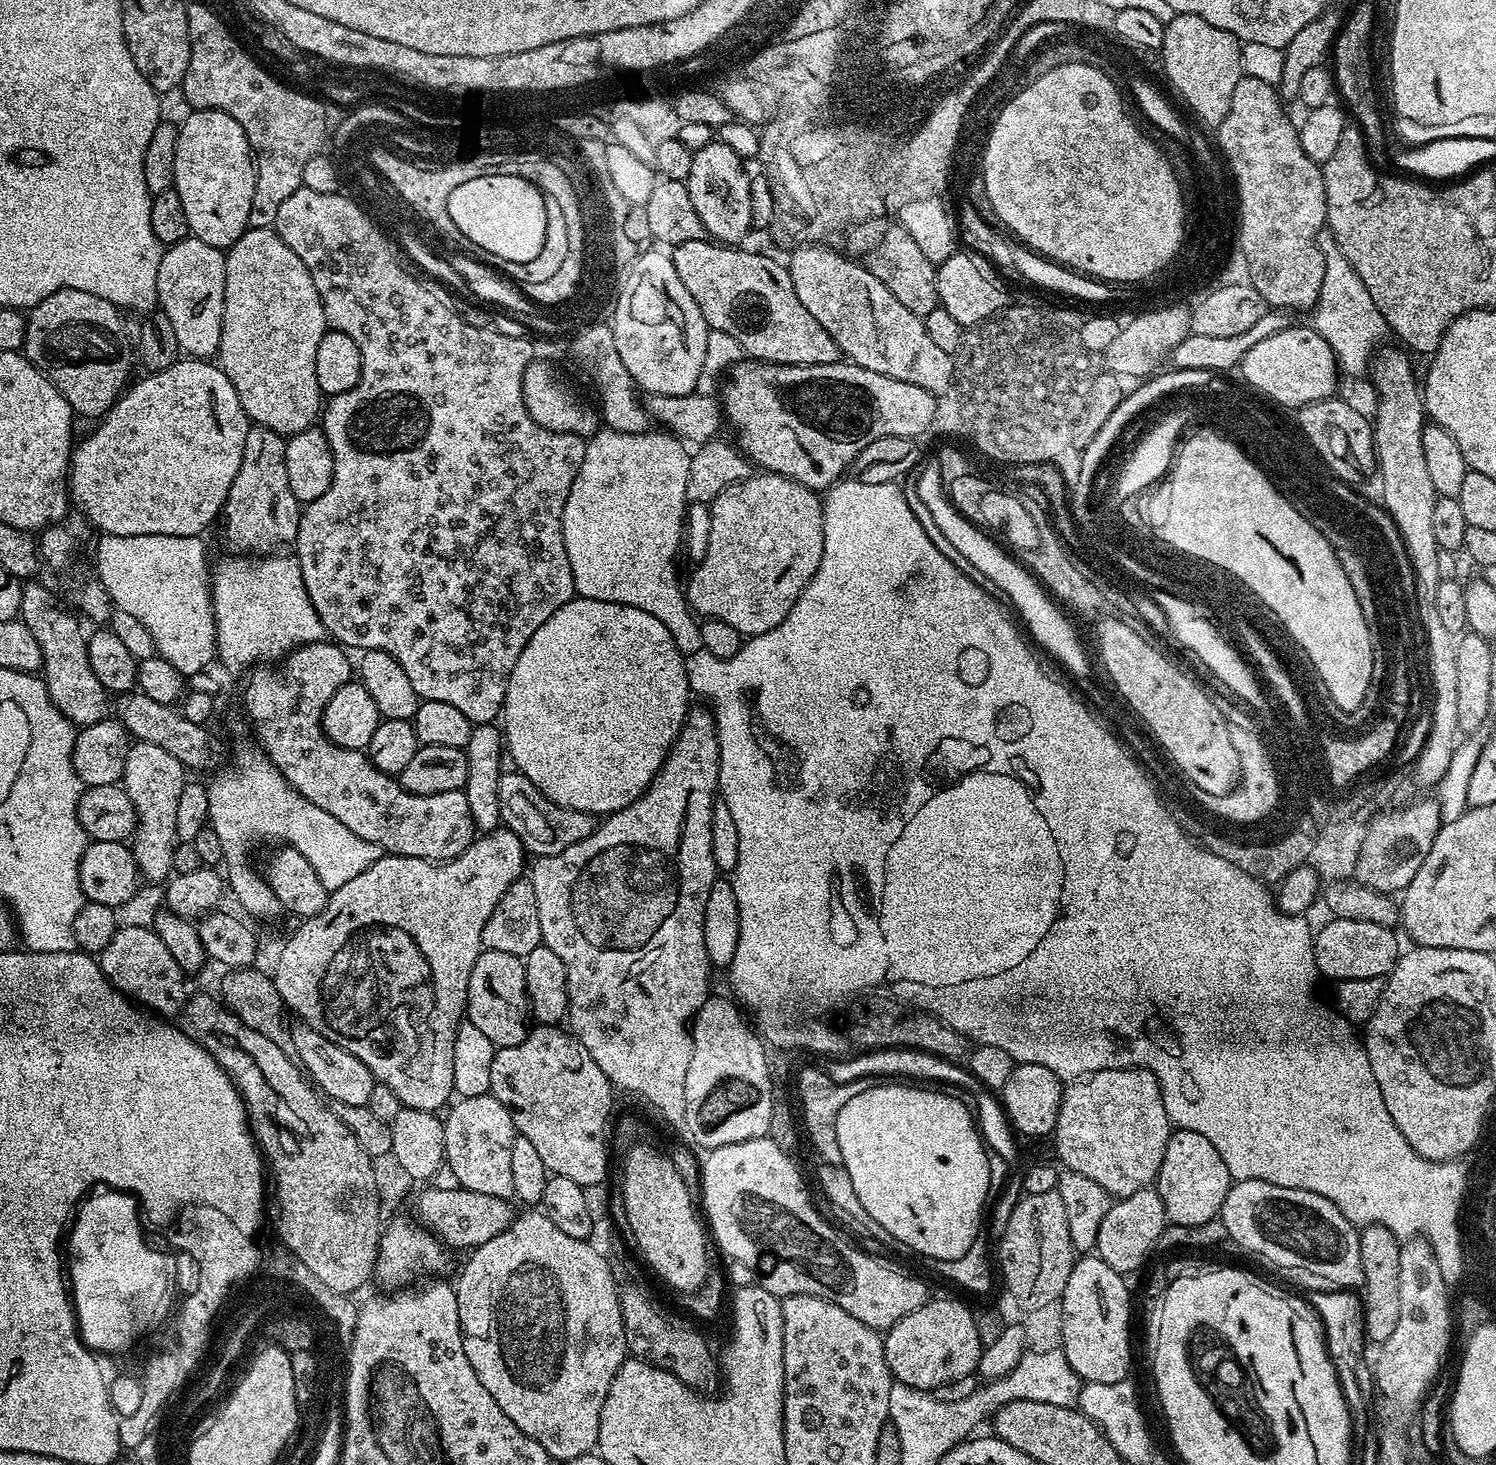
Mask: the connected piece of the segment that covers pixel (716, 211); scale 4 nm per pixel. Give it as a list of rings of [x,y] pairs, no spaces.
[[[719,138],[695,149],[690,162],[690,174],[686,181],[690,202],[702,218],[705,233],[713,241],[725,246],[736,246],[754,228],[752,223],[752,182],[750,172],[744,169],[745,161]]]

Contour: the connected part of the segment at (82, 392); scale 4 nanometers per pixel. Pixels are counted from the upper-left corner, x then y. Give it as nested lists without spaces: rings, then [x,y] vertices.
[[[63,288],[50,294],[50,298],[38,302],[27,313],[22,354],[48,377],[48,381],[62,394],[62,398],[66,398],[77,417],[103,417],[129,383],[128,371],[132,368],[132,360],[134,364],[134,344],[126,336],[125,321],[120,316],[121,309],[106,302],[106,298],[98,298],[94,294],[86,294],[86,290],[73,288]]]

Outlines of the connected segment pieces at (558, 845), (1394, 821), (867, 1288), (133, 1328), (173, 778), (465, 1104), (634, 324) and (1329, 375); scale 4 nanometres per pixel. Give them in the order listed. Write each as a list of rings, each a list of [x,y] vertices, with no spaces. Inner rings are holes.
[[[517,770],[514,773],[501,775],[498,782],[498,806],[500,807],[500,823],[510,829],[522,842],[525,853],[533,857],[562,854],[566,846],[574,846],[574,842],[582,842],[591,832],[596,831],[598,824],[590,812],[579,812],[558,806],[548,800]]]
[[[1435,799],[1416,800],[1405,808],[1395,808],[1378,812],[1369,821],[1362,839],[1366,850],[1360,850],[1355,870],[1359,883],[1385,894],[1403,893],[1414,874],[1418,874],[1418,866],[1422,866],[1426,854],[1430,854],[1430,846],[1434,846],[1434,838],[1440,833],[1441,825]]]
[[[759,1136],[741,1144],[713,1148],[703,1157],[702,1201],[704,1200],[704,1208],[702,1204],[702,1212],[706,1217],[706,1224],[710,1229],[710,1236],[714,1241],[715,1247],[717,1244],[725,1252],[729,1261],[737,1260],[742,1262],[743,1265],[748,1266],[758,1281],[759,1287],[766,1289],[770,1294],[774,1294],[778,1298],[785,1296],[813,1296],[814,1298],[822,1298],[826,1302],[834,1302],[834,1306],[842,1306],[842,1310],[846,1310],[846,1314],[851,1314],[853,1318],[858,1318],[858,1322],[862,1322],[866,1326],[877,1330],[887,1330],[894,1327],[899,1320],[906,1318],[906,1314],[910,1314],[924,1304],[927,1304],[930,1299],[930,1293],[928,1293],[927,1286],[918,1277],[911,1276],[910,1273],[903,1272],[900,1268],[895,1268],[890,1261],[883,1260],[880,1256],[871,1256],[868,1252],[859,1252],[856,1249],[857,1245],[855,1243],[845,1240],[839,1232],[833,1230],[823,1220],[820,1216],[820,1209],[813,1204],[812,1197],[808,1194],[808,1185],[801,1169],[800,1172],[796,1169],[796,1164],[792,1159],[793,1157],[789,1153],[779,1149],[768,1136]]]
[[[119,1190],[100,1191],[104,1192],[89,1195],[82,1200],[75,1211],[68,1234],[74,1252],[68,1280],[79,1339],[89,1350],[114,1356],[117,1355],[116,1352],[124,1352],[132,1347],[140,1336],[156,1329],[171,1317],[176,1304],[176,1262],[170,1255],[150,1248],[144,1242],[139,1203],[131,1193]]]
[[[136,742],[129,747],[126,754],[126,766],[124,767],[124,779],[122,787],[136,811],[136,831],[134,841],[131,845],[133,854],[136,855],[136,865],[141,877],[152,884],[163,885],[169,879],[172,872],[172,859],[174,850],[178,843],[176,838],[176,827],[174,821],[178,810],[178,798],[182,794],[182,786],[186,783],[186,769],[178,758],[174,758],[167,750],[159,746],[151,745],[150,742]]]
[[[491,1093],[475,1095],[474,1098],[461,1097],[449,1110],[448,1116],[444,1118],[444,1155],[447,1169],[451,1170],[457,1179],[455,1181],[475,1193],[511,1201],[514,1197],[514,1177],[510,1167],[510,1150],[514,1150],[518,1133],[510,1118],[510,1110],[506,1110],[506,1106],[502,1106],[502,1102],[498,1102],[498,1098],[494,1098]]]
[[[648,251],[643,260],[636,264],[623,296],[617,306],[611,309],[614,346],[622,358],[622,366],[631,374],[637,389],[653,396],[691,396],[698,386],[698,374],[702,374],[702,362],[706,359],[706,338],[710,331],[698,302],[690,298],[690,290],[682,286],[678,270],[674,270],[671,255],[663,251]]]
[[[1289,326],[1270,338],[1262,338],[1258,346],[1252,347],[1240,361],[1238,372],[1244,375],[1243,383],[1249,389],[1267,398],[1273,405],[1285,404],[1288,408],[1299,410],[1306,404],[1327,400],[1335,393],[1332,391],[1336,388],[1338,365],[1330,346],[1326,346],[1326,338],[1317,334],[1315,327]]]

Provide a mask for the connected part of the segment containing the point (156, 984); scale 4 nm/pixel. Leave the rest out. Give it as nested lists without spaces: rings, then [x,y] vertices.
[[[140,924],[117,927],[114,938],[110,938],[110,942],[106,942],[98,954],[98,963],[104,977],[119,992],[157,1017],[179,1017],[190,995],[189,989],[184,989],[185,972],[180,969],[178,962],[174,962],[174,954],[166,950],[166,942],[162,942],[151,927],[143,928]]]

